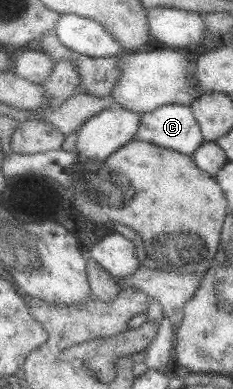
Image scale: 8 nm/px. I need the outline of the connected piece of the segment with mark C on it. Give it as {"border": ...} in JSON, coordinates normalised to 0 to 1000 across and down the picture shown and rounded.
{"border":[[[708,267],[605,296],[571,357],[815,401],[876,362],[811,275],[768,267]]]}

